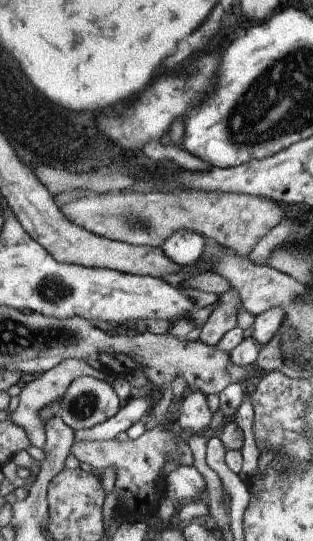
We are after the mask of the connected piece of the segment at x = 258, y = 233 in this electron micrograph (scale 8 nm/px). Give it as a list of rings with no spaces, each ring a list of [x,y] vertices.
[[[120,190],[118,196],[90,194],[88,198],[64,206],[62,210],[72,222],[80,224],[82,228],[116,242],[162,248],[178,232],[196,232],[242,258],[246,258],[256,248],[256,244],[288,216],[288,210],[270,198],[218,192],[130,194],[130,190]]]

